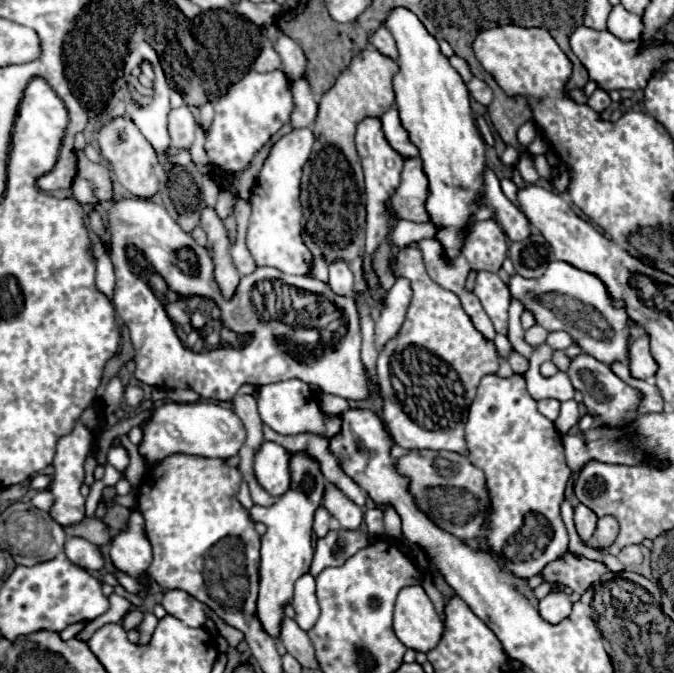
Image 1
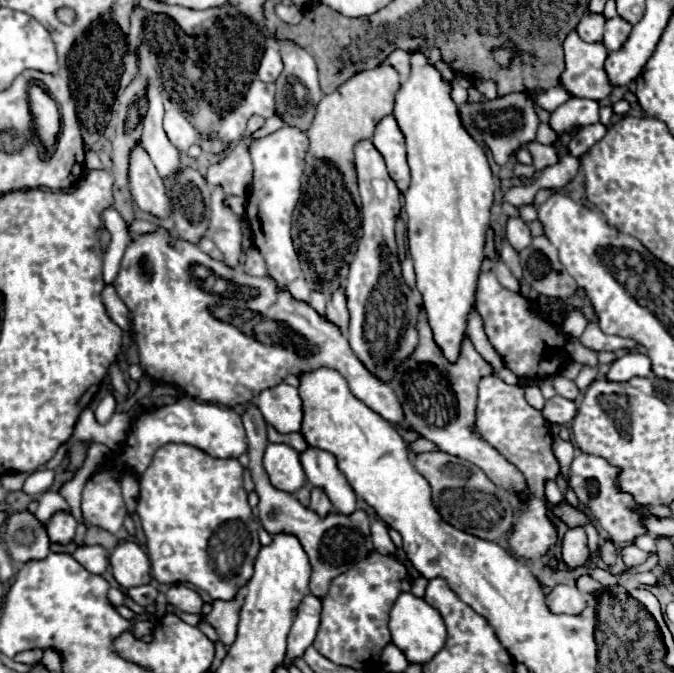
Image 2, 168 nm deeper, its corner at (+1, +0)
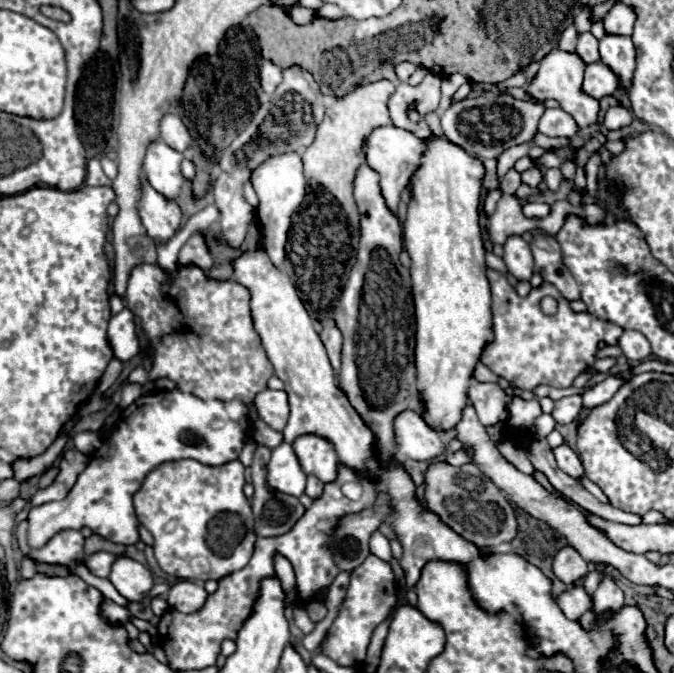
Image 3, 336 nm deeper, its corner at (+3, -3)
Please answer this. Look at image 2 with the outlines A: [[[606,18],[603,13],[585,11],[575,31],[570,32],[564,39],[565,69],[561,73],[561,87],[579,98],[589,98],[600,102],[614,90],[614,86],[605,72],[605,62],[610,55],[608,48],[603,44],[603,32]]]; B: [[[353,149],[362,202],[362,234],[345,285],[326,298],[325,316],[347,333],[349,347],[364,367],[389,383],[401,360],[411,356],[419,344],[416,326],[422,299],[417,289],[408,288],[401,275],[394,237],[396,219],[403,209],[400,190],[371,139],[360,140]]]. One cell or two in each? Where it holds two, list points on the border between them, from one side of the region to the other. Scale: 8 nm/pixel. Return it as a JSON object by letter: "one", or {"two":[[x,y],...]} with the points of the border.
{"A":{"two":[[575,31],[585,41],[602,41]]},"B":{"two":[[344,286],[349,316],[347,332]]}}

